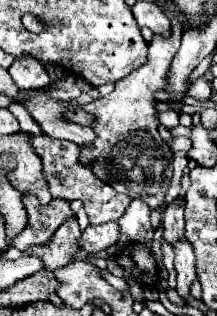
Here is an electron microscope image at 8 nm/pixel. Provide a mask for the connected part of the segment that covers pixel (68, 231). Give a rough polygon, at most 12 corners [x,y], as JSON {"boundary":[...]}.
{"boundary":[[69,219],[45,245],[23,255],[55,271],[73,261],[80,250],[78,222]]}

